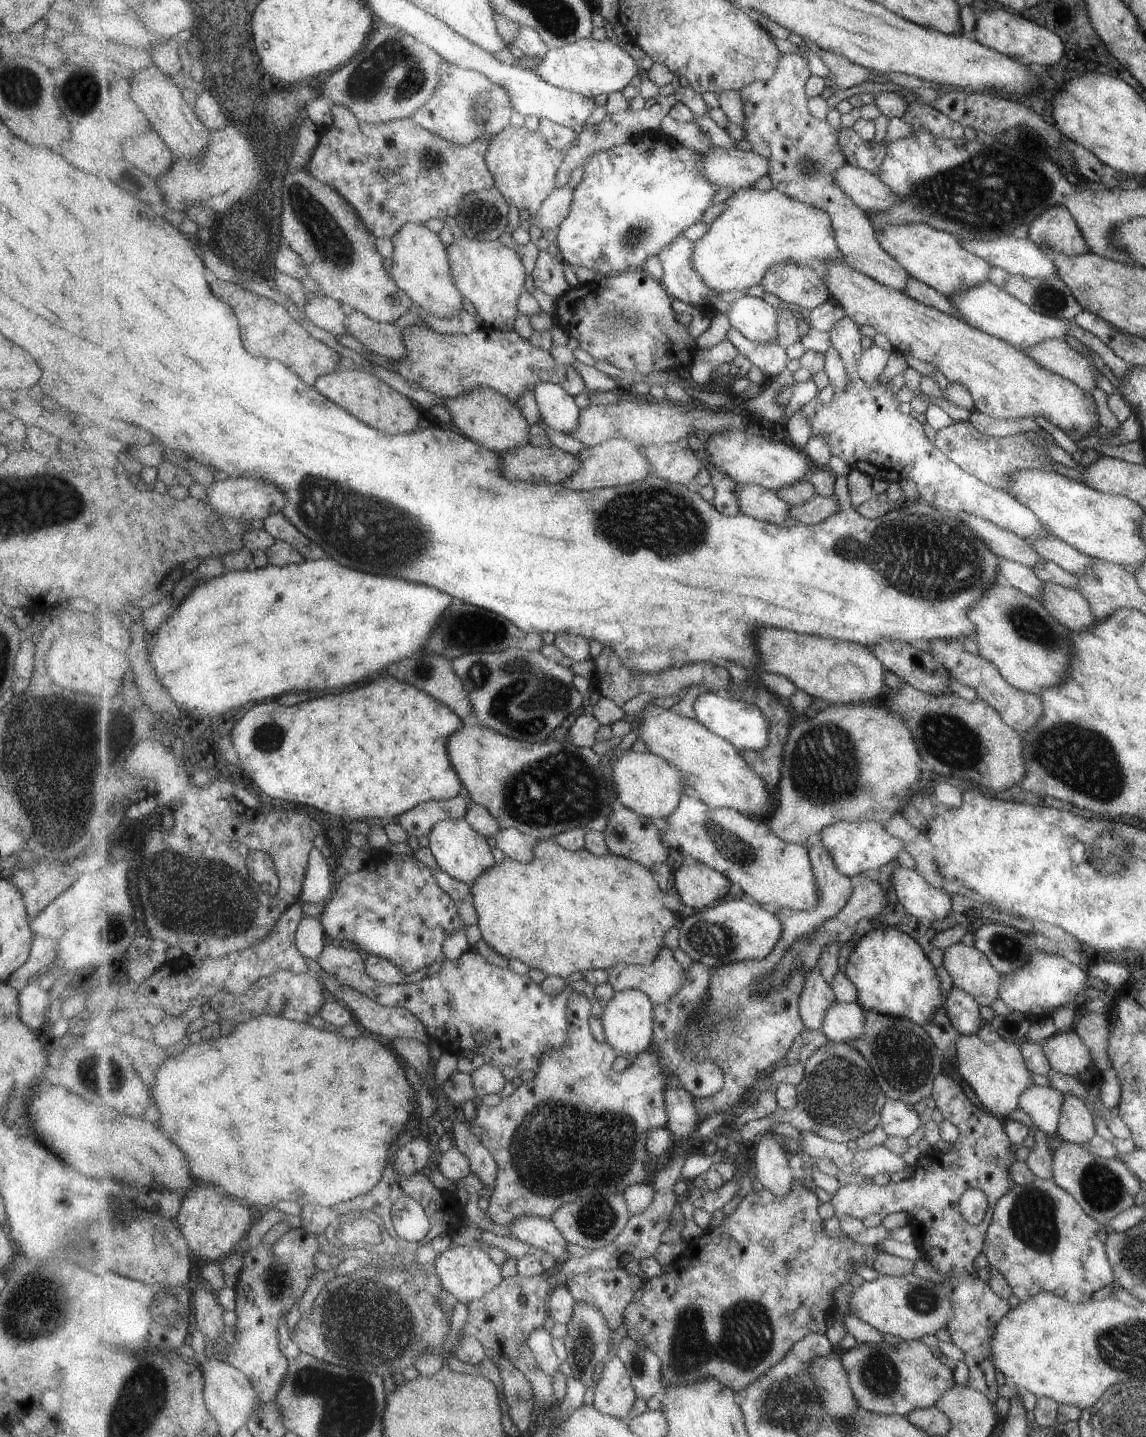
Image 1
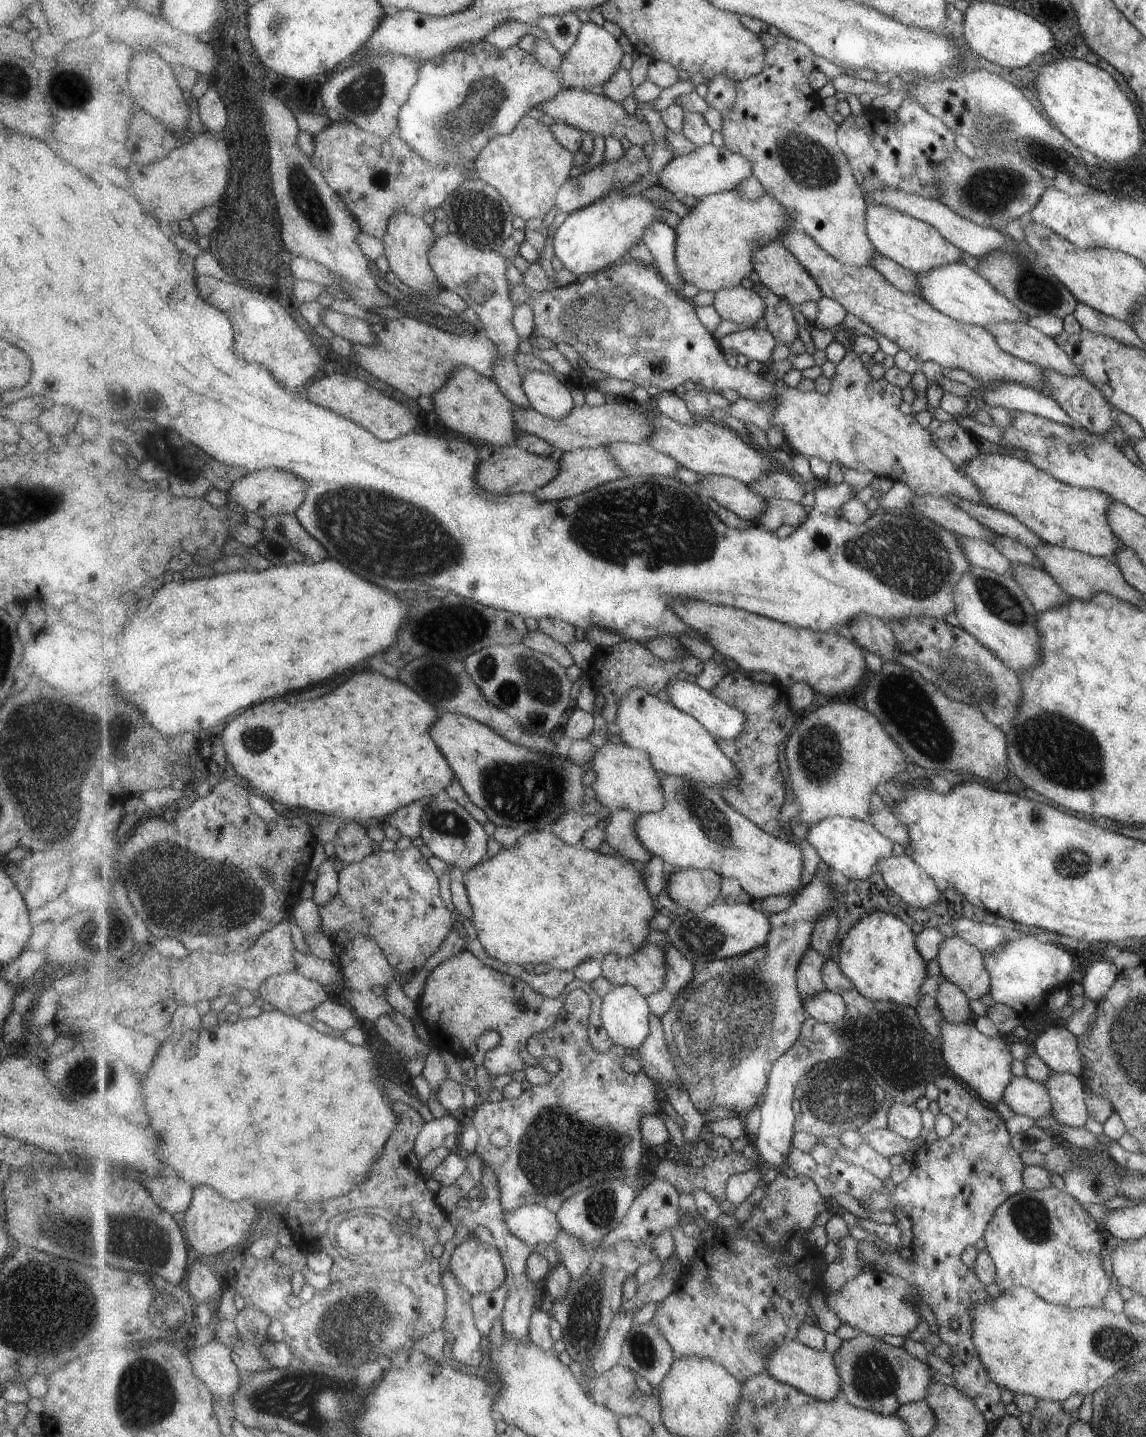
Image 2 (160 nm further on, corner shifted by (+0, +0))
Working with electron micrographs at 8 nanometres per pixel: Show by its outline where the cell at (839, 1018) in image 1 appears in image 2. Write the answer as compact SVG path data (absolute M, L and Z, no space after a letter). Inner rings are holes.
M827 989L805 1000L809 1016L824 1023L838 1023L847 1012L845 995Z

